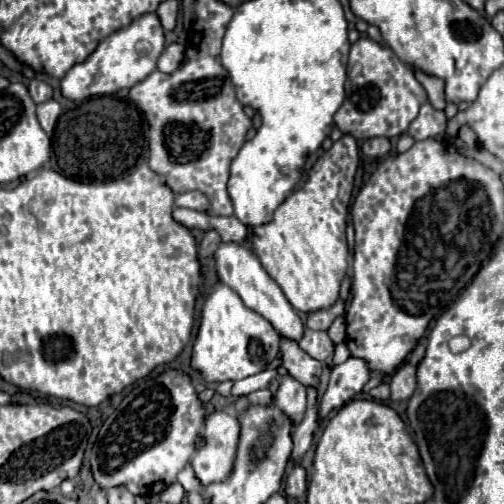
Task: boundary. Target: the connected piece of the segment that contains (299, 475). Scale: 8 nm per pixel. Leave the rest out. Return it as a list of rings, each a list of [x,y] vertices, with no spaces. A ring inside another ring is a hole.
[[[300,464],[292,466],[292,470],[286,476],[286,488],[284,488],[286,496],[288,498],[304,498],[306,496],[306,488],[308,488],[306,470]]]

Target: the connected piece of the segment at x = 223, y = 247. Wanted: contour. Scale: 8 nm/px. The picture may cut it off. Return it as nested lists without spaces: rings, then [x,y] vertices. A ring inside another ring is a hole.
[[[220,242],[218,252],[214,252],[214,260],[216,260],[218,278],[224,284],[228,284],[234,292],[238,292],[238,296],[244,300],[244,304],[248,308],[260,312],[276,328],[276,332],[280,336],[300,340],[300,336],[304,334],[304,326],[302,326],[296,310],[290,306],[290,302],[282,294],[280,286],[268,276],[268,272],[262,268],[258,256],[250,248],[236,244],[236,242]]]

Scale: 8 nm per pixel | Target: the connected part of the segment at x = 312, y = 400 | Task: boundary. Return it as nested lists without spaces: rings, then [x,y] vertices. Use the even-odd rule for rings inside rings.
[[[310,386],[308,388],[308,408],[304,418],[294,424],[294,452],[292,452],[292,460],[300,460],[304,456],[304,452],[310,448],[312,444],[312,436],[316,432],[316,428],[320,426],[320,404],[318,404],[318,388]]]

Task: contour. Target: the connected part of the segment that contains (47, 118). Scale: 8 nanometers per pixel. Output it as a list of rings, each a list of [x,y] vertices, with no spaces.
[[[56,100],[42,102],[42,104],[38,104],[36,114],[38,114],[38,122],[40,122],[40,126],[44,128],[44,132],[46,132],[48,136],[52,136],[54,126],[56,126],[56,120],[58,120],[58,118],[60,118],[60,114],[62,114],[60,104],[58,104]]]

